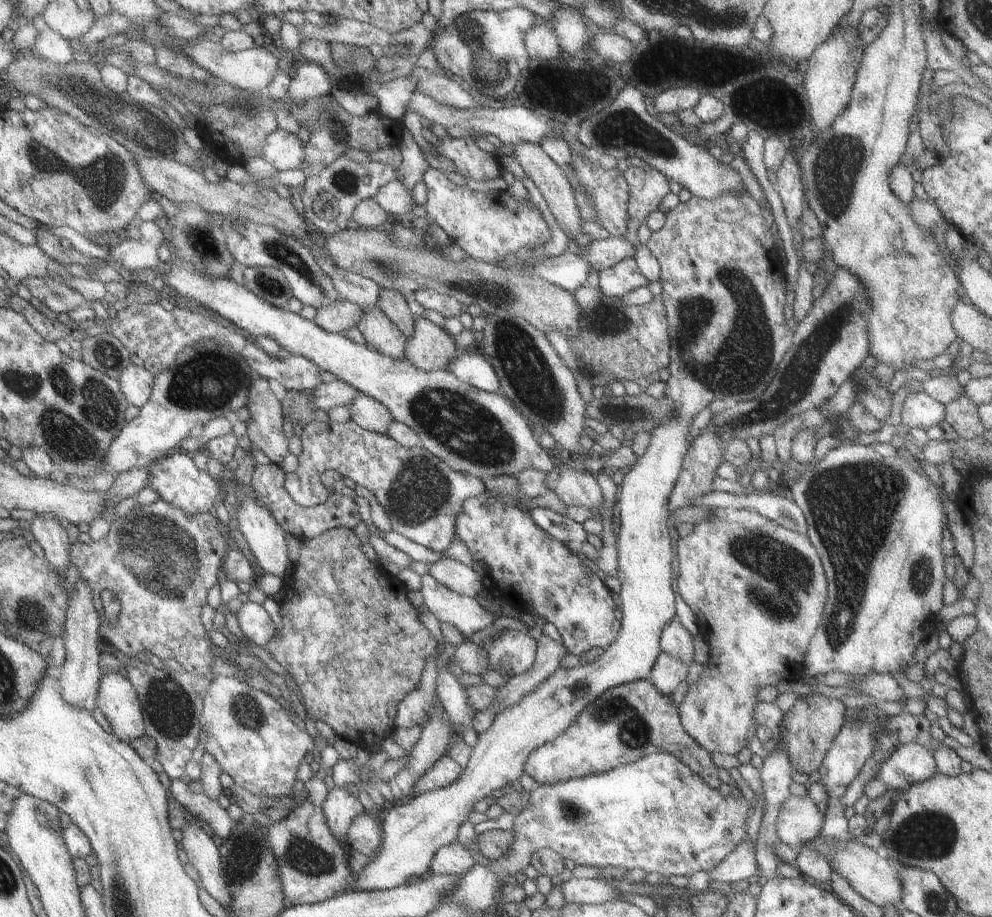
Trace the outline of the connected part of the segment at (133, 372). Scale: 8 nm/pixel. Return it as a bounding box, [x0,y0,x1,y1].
[116,364,153,409]

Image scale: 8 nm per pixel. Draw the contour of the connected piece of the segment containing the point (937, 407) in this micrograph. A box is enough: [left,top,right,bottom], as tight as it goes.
[899,391,945,430]

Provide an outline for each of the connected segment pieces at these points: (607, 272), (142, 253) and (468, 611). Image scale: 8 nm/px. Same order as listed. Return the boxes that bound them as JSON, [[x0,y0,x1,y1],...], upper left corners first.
[[597,256,647,298],[83,221,164,281],[419,575,497,641]]

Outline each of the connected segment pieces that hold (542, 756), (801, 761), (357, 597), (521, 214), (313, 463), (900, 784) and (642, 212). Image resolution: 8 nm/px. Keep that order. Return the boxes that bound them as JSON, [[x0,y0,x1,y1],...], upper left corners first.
[[523,678,720,790],[777,694,845,774],[263,527,438,747],[420,167,549,263],[283,419,486,552],[876,742,935,790],[621,165,670,247]]

